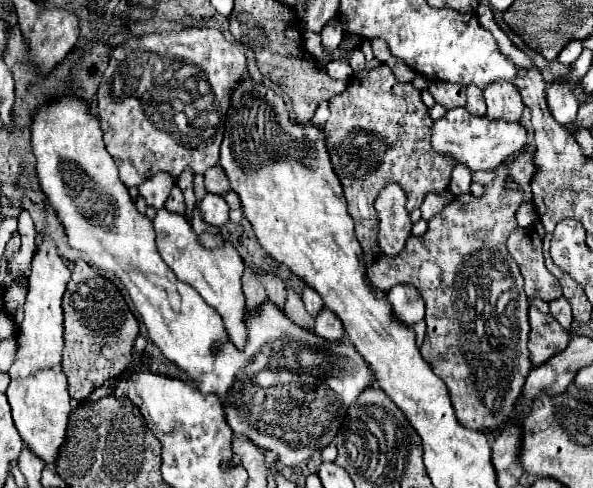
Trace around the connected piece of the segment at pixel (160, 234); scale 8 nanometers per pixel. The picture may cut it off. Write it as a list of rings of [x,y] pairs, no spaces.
[[[167,207],[157,211],[153,225],[155,225],[155,233],[157,233],[157,249],[159,249],[161,257],[165,259],[165,263],[175,271],[177,279],[193,285],[199,291],[199,295],[221,313],[227,333],[229,333],[229,339],[239,349],[245,347],[245,325],[243,325],[245,297],[241,293],[241,273],[243,273],[245,263],[239,257],[239,253],[235,251],[235,247],[229,241],[217,249],[203,247],[197,241],[197,233],[193,231],[193,227],[185,219],[185,215],[173,213]]]

